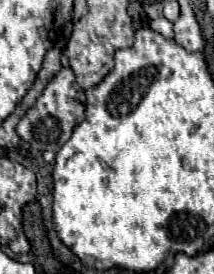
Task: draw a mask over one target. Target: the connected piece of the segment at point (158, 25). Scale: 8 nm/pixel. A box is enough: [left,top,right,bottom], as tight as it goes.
[150,16,174,38]

